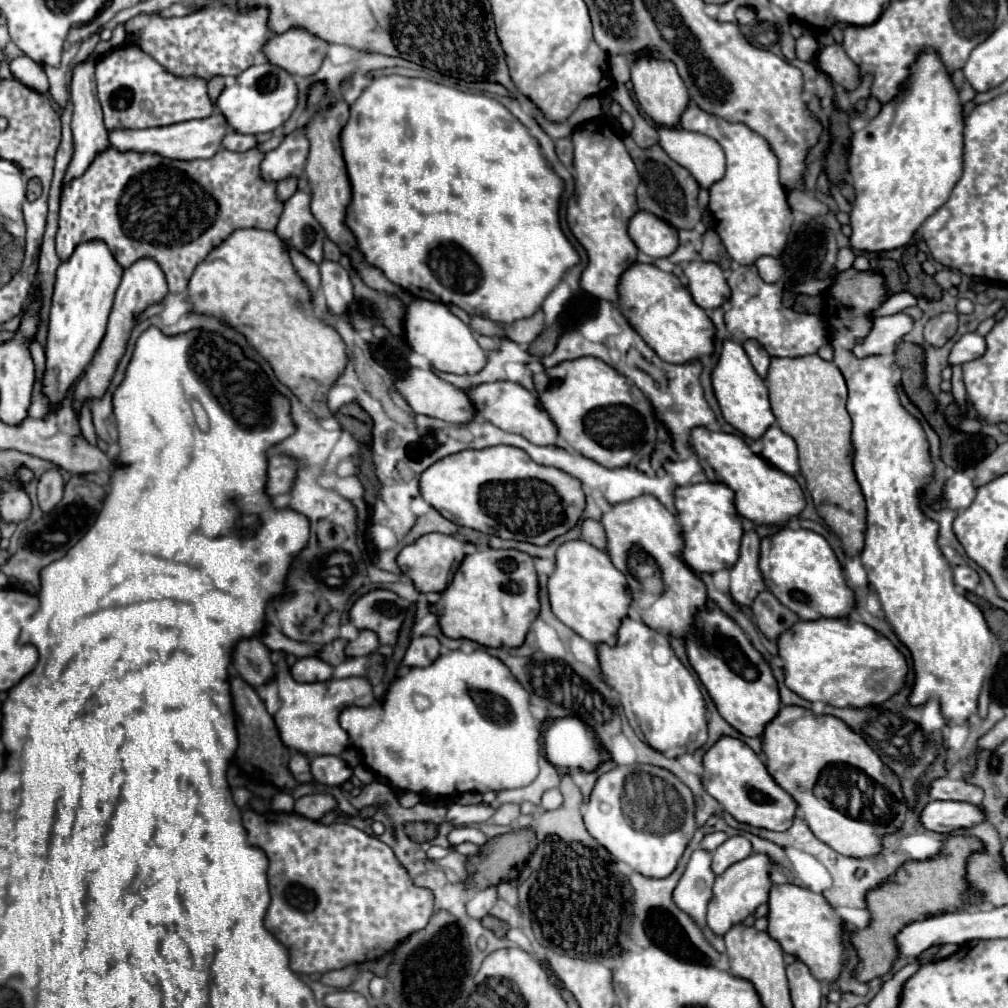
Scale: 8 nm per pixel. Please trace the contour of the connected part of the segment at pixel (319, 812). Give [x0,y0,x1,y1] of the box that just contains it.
[294,794,336,820]

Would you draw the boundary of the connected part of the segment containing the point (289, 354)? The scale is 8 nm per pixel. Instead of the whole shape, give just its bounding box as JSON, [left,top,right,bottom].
[186,228,346,418]

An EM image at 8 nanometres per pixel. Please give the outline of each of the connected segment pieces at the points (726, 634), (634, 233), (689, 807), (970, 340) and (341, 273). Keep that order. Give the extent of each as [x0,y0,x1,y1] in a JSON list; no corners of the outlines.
[[684,598,780,736],[628,210,678,258],[584,766,696,880],[948,332,986,366],[320,260,352,314]]

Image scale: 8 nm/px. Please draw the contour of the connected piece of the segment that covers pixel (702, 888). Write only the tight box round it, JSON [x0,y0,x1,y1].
[674,850,726,952]

